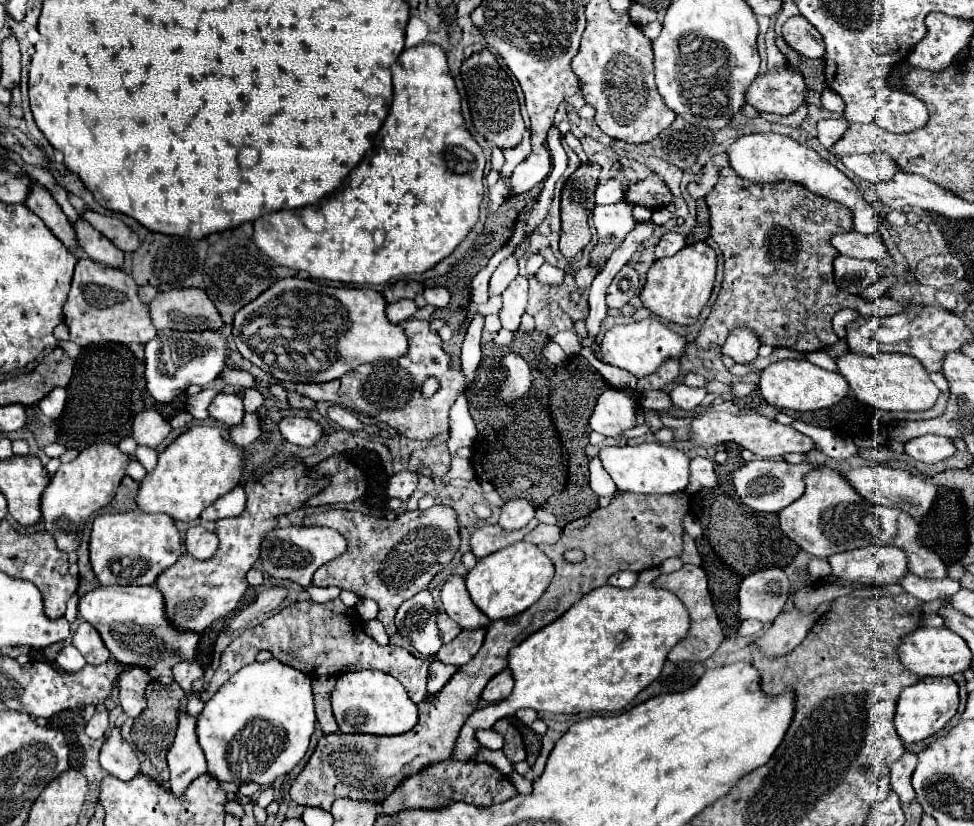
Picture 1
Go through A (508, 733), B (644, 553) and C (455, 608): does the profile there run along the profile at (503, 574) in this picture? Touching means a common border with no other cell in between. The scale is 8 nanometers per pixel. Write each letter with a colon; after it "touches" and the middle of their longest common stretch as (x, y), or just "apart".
A: apart
B: touches (544, 590)
C: touches (472, 601)

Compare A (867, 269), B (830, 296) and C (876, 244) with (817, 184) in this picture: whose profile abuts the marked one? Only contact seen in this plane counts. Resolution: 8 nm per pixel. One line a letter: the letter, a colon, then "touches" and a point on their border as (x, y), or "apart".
A: apart
B: touches (802, 185)
C: touches (864, 233)

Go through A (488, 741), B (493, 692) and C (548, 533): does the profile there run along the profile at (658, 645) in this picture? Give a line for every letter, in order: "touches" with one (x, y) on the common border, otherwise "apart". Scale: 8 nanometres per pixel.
A: touches (476, 730)
B: touches (512, 688)
C: apart

